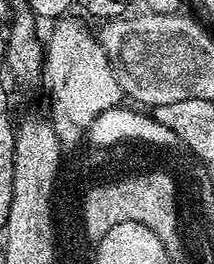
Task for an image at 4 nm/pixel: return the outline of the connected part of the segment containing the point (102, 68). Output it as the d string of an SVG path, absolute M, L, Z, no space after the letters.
M61 17L51 24L52 32L46 37L46 54L44 57L43 78L48 79L48 91L52 94L52 103L56 111L68 123L87 129L100 113L119 108L122 92L114 69L102 49L99 38L80 19Z

